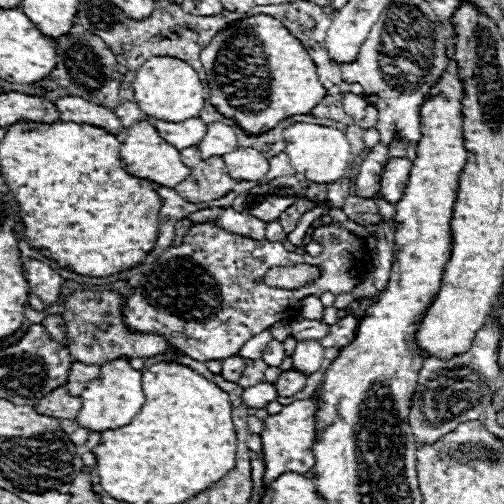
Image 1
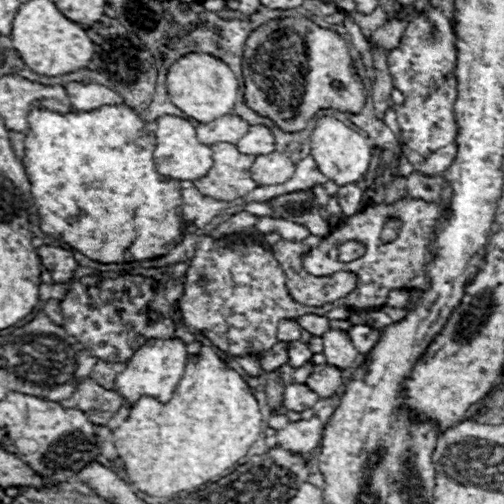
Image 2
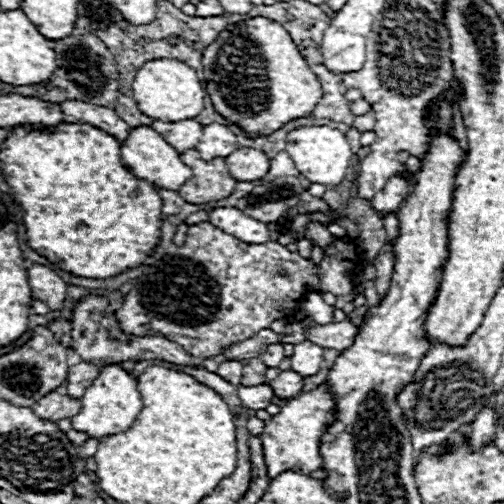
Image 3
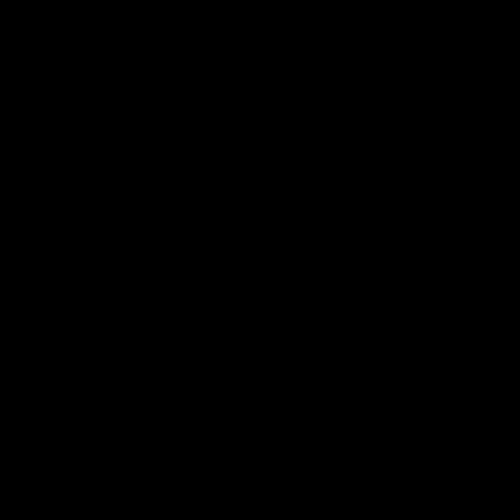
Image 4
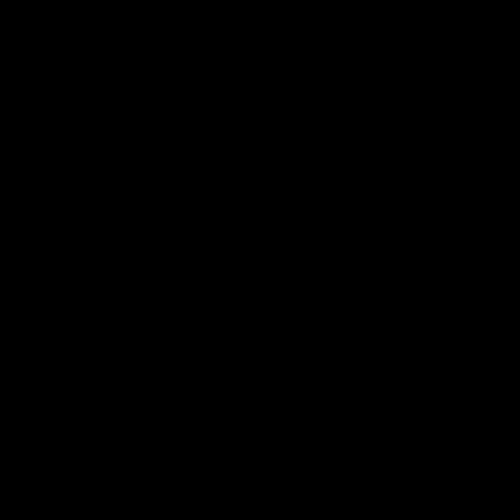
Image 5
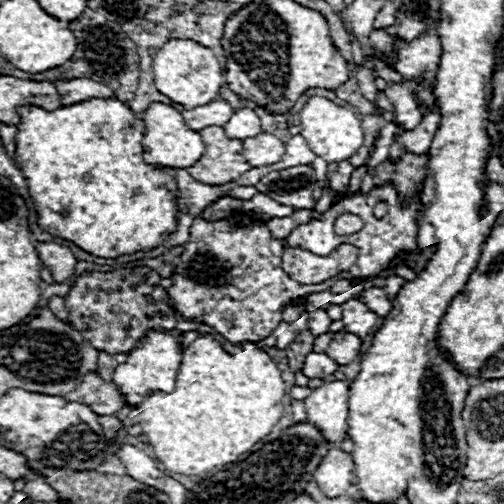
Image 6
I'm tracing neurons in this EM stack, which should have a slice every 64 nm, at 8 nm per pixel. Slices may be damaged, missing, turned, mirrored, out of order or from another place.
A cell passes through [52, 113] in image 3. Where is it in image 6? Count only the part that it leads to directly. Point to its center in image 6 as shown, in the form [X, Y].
[2, 98]

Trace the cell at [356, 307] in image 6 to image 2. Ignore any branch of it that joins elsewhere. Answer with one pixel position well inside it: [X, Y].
[339, 351]

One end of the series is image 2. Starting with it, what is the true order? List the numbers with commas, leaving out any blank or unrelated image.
2, 6, 1, 3

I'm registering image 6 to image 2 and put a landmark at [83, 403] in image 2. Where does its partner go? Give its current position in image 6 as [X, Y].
[88, 395]

